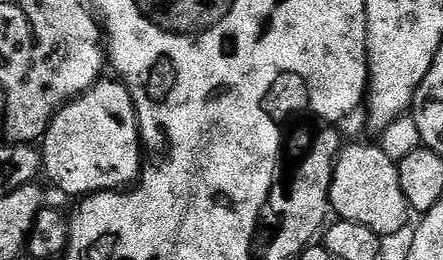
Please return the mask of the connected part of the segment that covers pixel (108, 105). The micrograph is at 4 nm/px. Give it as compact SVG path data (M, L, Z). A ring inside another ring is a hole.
M103 78L75 100L67 102L52 118L40 141L40 151L45 179L50 179L66 196L81 198L94 192L113 192L133 185L144 167L144 149L138 134L136 106L125 84L117 78Z

